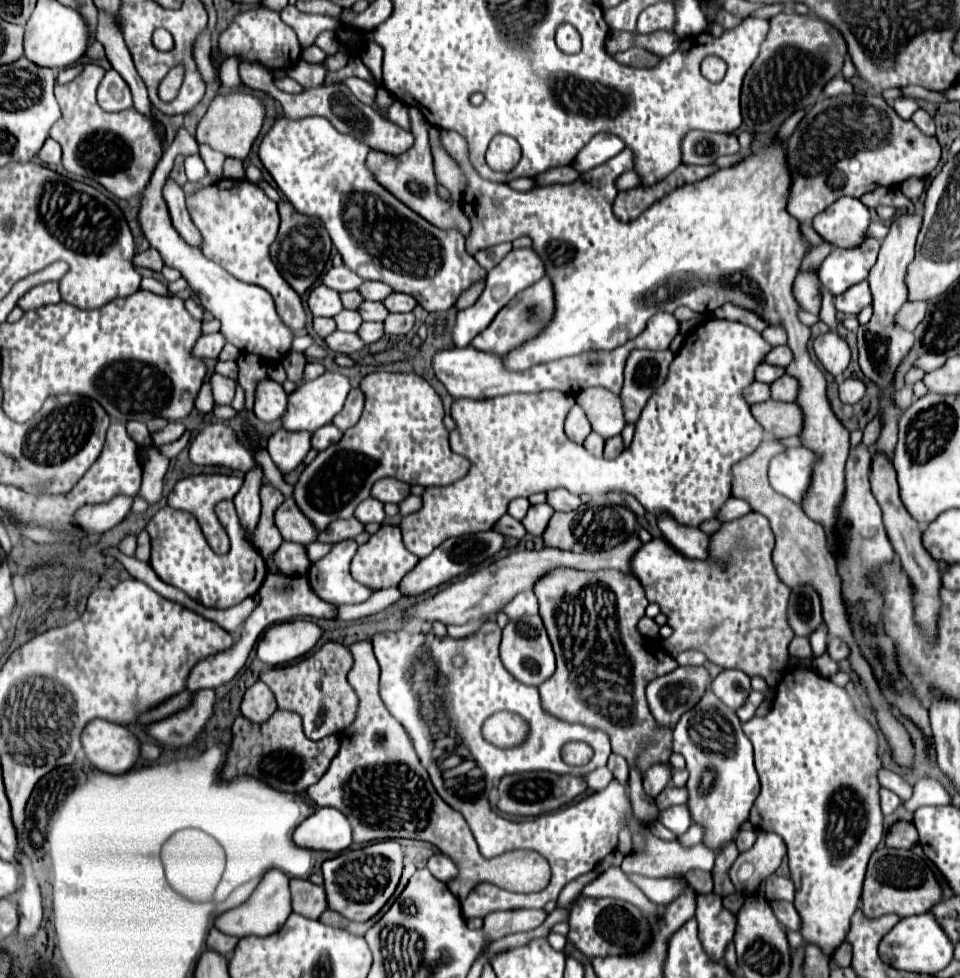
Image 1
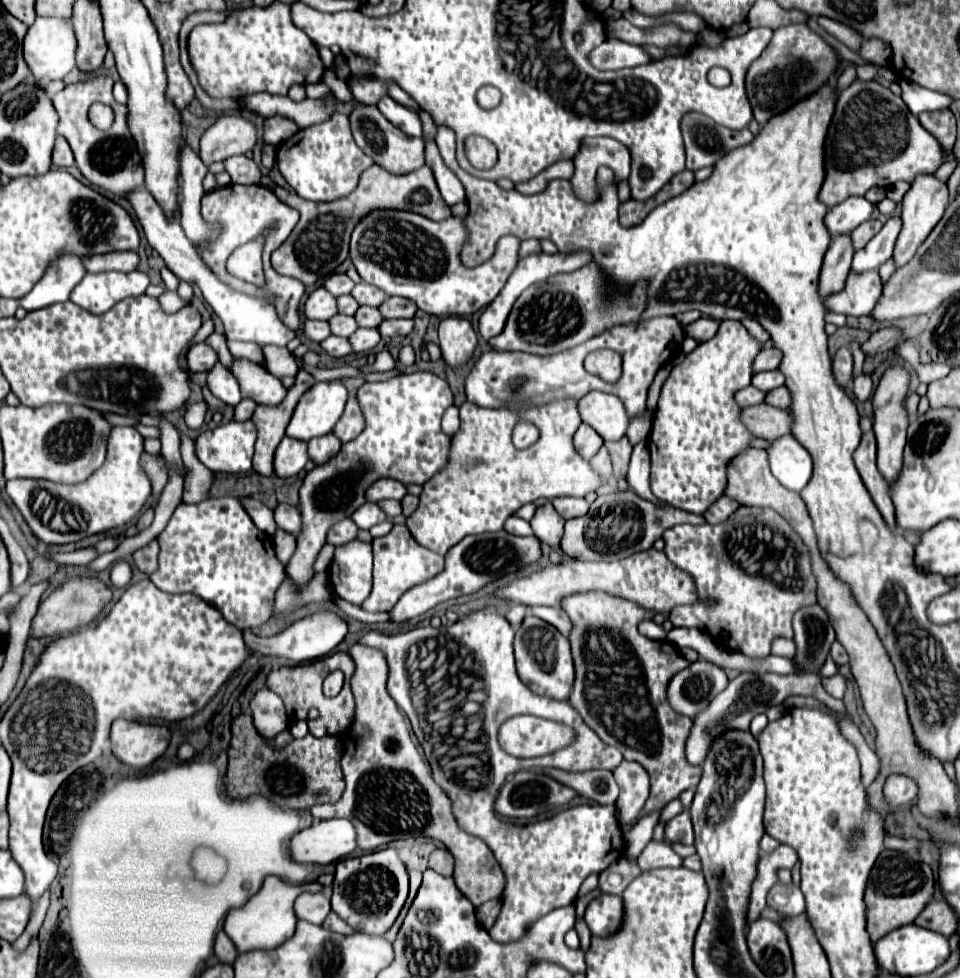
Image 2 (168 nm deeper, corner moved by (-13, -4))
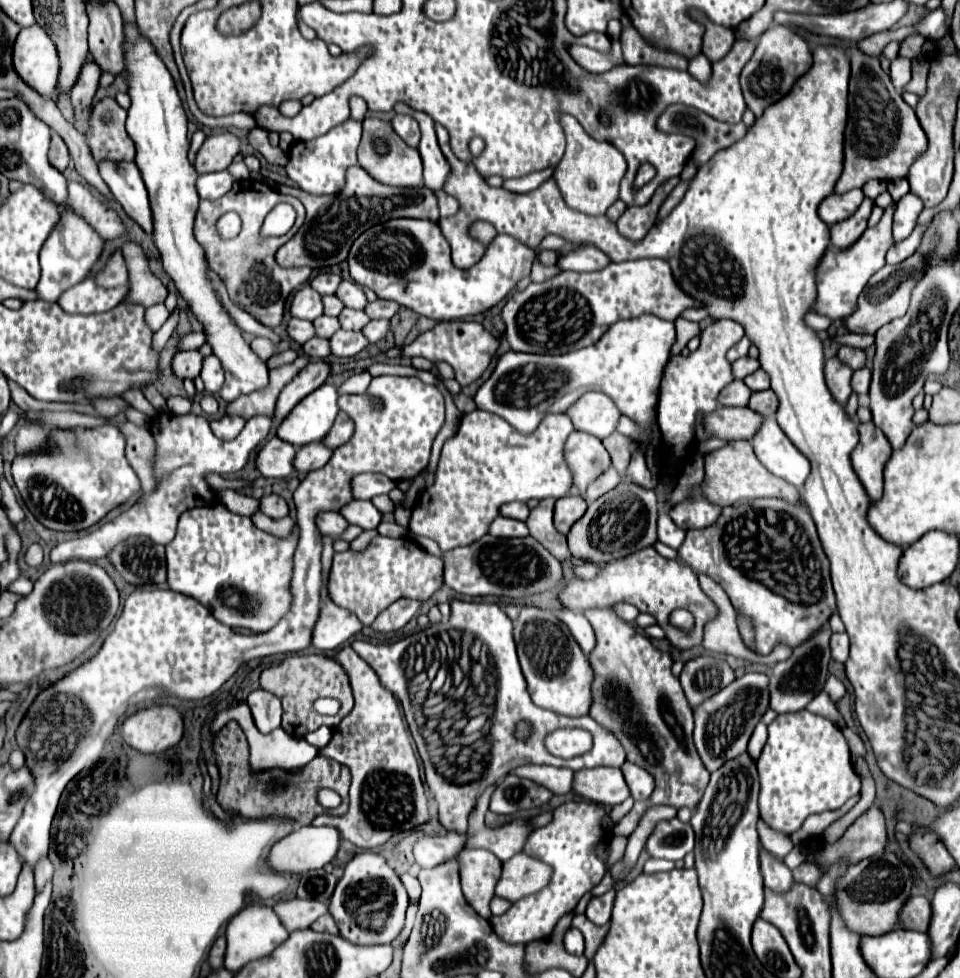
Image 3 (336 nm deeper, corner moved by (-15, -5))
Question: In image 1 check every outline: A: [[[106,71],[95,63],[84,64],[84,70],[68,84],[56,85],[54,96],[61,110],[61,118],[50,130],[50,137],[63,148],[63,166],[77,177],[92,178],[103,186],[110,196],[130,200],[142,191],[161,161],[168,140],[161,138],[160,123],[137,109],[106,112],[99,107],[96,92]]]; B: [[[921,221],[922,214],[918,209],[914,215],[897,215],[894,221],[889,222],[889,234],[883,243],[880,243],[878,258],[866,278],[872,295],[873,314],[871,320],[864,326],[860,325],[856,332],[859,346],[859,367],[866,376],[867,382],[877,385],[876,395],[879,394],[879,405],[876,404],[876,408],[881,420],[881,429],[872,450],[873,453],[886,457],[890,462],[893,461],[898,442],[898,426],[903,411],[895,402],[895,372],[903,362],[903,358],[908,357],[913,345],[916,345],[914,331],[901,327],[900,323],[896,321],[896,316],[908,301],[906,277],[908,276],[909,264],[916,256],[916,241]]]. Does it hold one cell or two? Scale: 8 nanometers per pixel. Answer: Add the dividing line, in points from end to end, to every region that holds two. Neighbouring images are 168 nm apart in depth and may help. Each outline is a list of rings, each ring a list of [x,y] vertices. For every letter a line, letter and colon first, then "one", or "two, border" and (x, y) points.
A: one
B: one

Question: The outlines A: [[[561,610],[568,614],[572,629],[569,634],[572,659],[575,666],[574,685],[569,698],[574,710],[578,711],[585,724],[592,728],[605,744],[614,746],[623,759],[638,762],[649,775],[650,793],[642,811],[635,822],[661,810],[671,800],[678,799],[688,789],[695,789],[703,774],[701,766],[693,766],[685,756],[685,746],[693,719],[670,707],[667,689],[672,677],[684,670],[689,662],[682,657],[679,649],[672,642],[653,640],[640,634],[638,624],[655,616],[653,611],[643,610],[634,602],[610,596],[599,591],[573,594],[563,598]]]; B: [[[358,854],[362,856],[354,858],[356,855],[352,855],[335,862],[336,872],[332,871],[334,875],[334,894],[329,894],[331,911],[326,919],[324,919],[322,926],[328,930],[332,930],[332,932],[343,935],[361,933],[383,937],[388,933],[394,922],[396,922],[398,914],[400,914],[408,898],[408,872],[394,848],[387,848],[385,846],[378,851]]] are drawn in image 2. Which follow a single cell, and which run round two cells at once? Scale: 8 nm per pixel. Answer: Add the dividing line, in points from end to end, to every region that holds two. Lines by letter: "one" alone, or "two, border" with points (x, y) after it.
A: one
B: two, border (331, 911), (333, 910), (355, 932)

